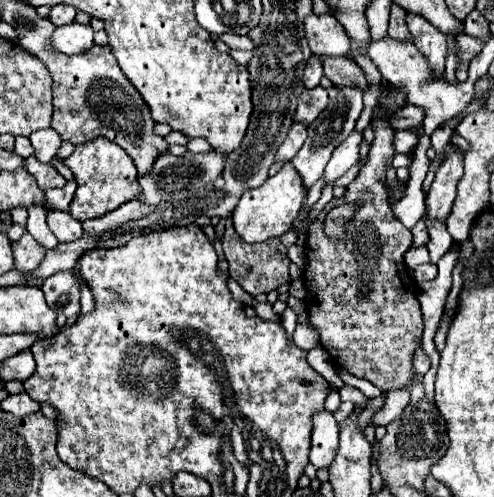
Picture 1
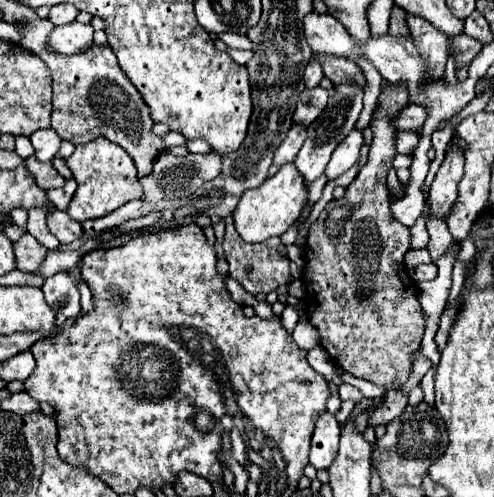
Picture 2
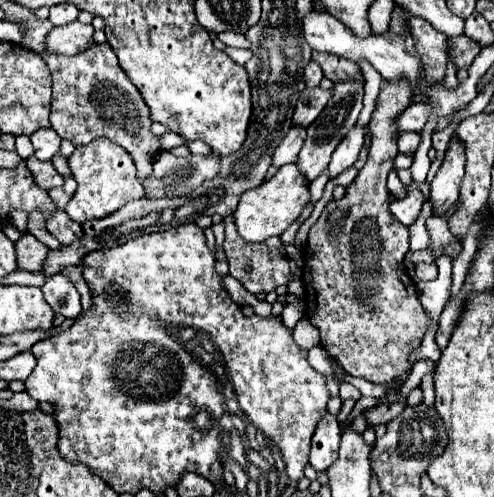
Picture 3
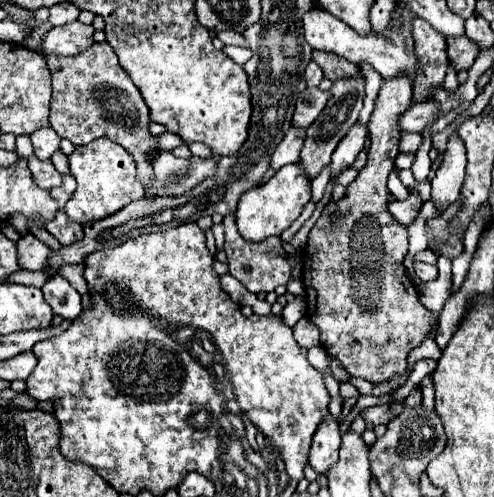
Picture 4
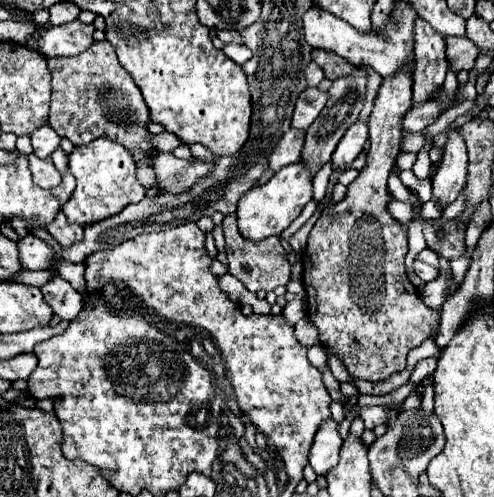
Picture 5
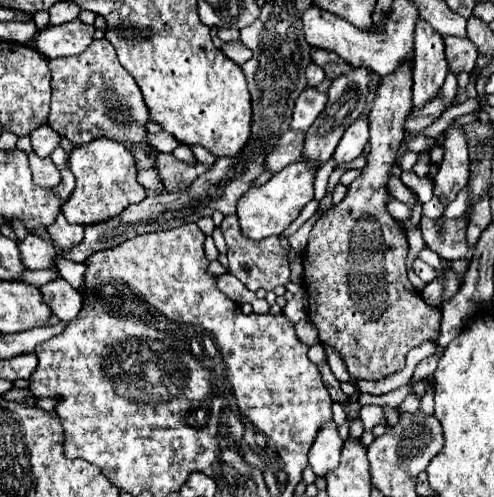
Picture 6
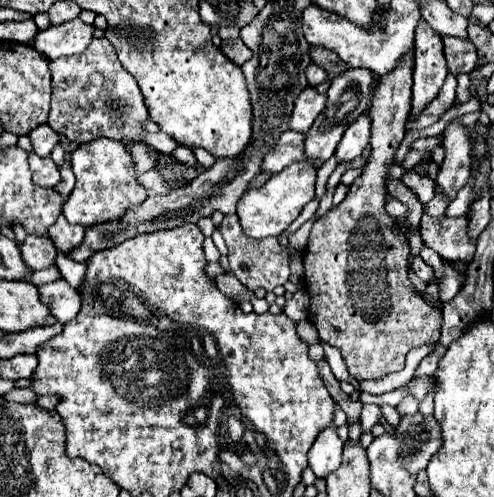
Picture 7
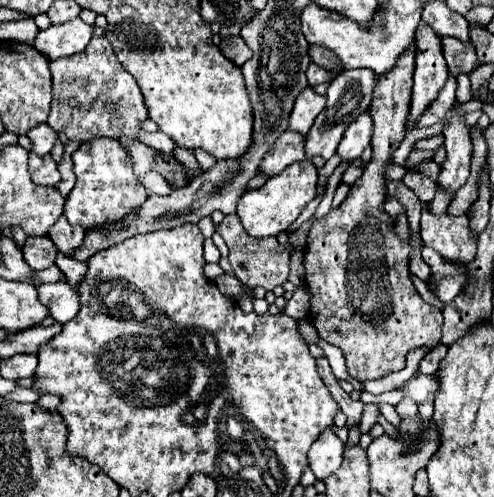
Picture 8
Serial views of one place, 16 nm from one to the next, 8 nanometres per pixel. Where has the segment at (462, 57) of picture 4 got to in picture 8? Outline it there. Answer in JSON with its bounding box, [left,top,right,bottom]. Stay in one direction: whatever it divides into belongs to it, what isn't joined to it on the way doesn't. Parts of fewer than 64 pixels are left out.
[442,38,478,76]

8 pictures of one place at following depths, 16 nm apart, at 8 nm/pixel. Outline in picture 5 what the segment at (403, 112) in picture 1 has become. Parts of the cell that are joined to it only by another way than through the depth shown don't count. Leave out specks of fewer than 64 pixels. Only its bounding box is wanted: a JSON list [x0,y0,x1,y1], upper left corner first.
[404,100,440,132]

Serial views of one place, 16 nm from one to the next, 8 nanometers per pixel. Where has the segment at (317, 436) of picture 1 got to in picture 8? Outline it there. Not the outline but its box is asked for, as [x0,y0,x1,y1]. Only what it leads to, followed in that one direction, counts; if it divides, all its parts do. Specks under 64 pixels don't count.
[308,428,344,480]

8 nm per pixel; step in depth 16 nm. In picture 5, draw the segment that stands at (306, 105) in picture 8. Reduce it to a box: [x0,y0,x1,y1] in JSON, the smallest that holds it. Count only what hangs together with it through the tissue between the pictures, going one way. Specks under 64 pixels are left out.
[292,88,328,130]

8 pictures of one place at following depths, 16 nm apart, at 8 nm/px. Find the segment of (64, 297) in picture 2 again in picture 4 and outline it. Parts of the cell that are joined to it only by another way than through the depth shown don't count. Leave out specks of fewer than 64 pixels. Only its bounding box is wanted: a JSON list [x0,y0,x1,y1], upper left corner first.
[42,274,82,320]

